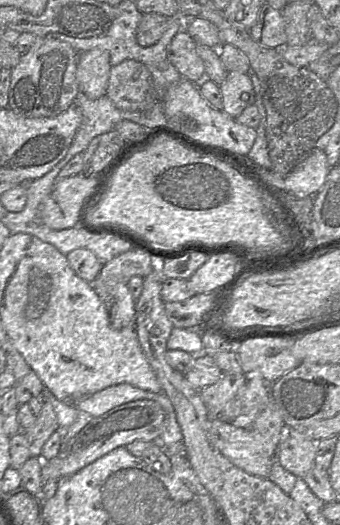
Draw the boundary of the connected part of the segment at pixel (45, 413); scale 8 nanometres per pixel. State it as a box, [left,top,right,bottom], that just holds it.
[21,401,59,457]

